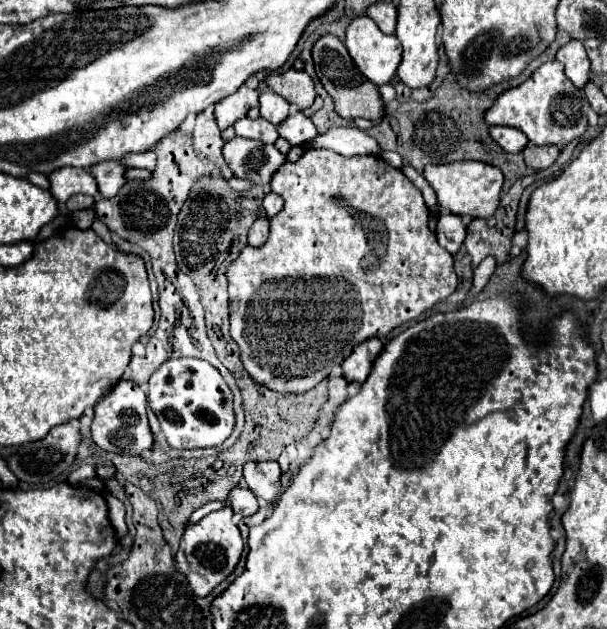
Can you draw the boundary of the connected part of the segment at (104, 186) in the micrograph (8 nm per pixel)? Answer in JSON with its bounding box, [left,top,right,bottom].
[91,161,127,197]

